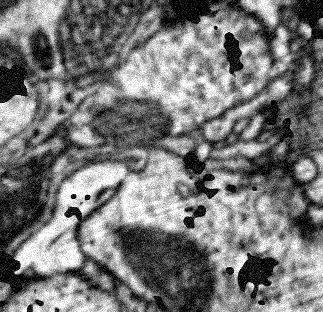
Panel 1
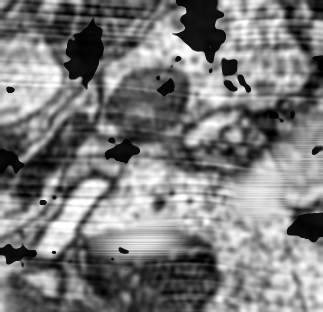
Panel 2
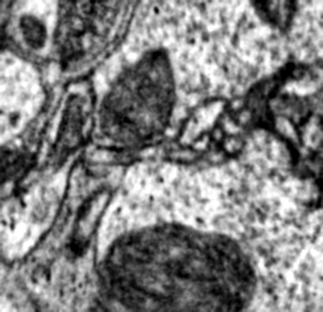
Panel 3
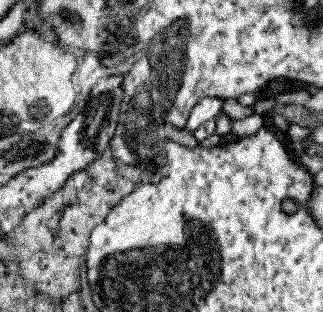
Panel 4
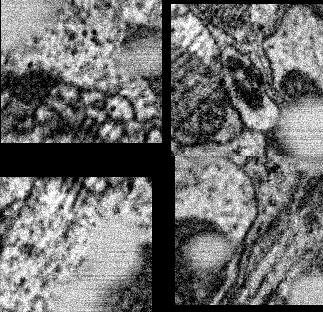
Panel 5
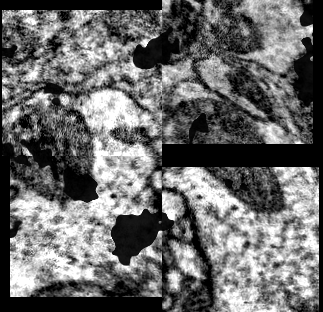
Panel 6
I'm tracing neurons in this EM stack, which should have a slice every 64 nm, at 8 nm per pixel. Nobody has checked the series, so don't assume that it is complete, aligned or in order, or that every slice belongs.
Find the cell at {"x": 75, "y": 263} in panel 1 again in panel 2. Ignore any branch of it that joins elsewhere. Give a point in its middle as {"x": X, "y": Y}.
{"x": 60, "y": 233}

